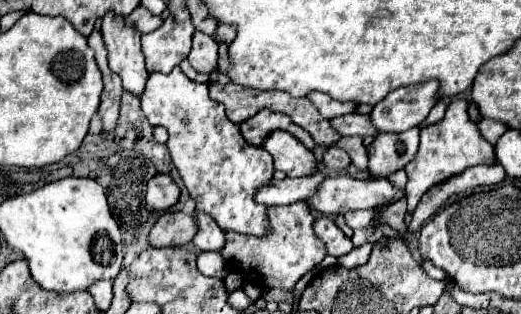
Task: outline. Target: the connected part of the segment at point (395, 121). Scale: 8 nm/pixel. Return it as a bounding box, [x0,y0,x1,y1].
[371,81,437,133]

